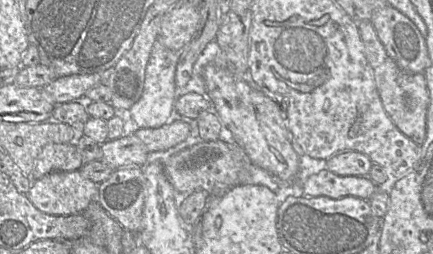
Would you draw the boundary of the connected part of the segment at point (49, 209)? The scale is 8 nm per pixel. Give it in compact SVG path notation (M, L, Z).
M77 170L56 171L34 180L26 195L41 212L73 215L83 213L92 201L98 201L98 192L98 184Z

